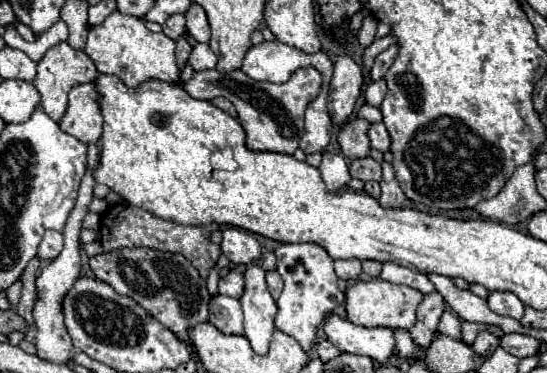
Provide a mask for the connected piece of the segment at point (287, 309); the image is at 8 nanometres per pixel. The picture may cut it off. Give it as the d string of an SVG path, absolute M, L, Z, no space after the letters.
M281 243L273 253L277 257L277 271L285 281L285 289L277 299L279 311L275 315L275 327L297 339L305 353L311 353L317 339L317 327L345 299L337 287L333 259L317 243Z

